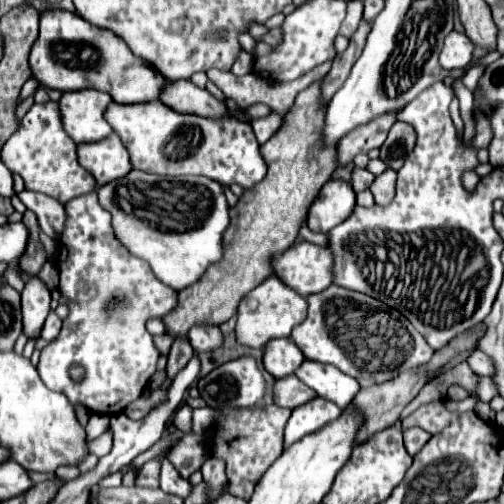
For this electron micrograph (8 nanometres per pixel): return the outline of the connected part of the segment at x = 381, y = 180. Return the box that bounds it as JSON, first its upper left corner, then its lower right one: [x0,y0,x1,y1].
[370,168,396,206]

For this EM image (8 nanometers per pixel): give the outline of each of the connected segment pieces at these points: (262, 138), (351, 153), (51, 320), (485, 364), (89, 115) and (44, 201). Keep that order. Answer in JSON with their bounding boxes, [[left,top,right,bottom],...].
[[252,110,282,144],[338,108,402,166],[42,314,62,342],[466,350,492,376],[58,88,112,142],[18,190,66,240]]

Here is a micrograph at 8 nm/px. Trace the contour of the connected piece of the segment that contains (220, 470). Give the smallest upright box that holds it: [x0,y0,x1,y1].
[200,458,226,498]

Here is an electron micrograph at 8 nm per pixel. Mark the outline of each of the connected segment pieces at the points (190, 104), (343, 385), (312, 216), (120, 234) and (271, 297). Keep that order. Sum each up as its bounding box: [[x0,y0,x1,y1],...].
[[160,80,228,118],[294,360,360,408],[308,180,356,232],[98,170,230,290],[236,276,306,348]]

